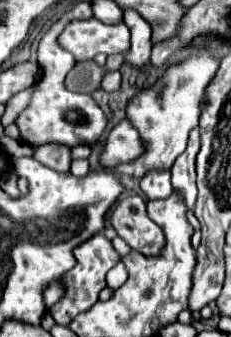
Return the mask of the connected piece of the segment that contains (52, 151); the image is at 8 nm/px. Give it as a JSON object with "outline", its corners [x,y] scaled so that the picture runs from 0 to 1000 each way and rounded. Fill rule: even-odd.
{"outline":[[[247,424],[169,430],[169,436],[152,436],[143,466],[169,484],[186,484],[238,507],[290,507],[307,490],[307,442],[290,430],[247,430]]]}

